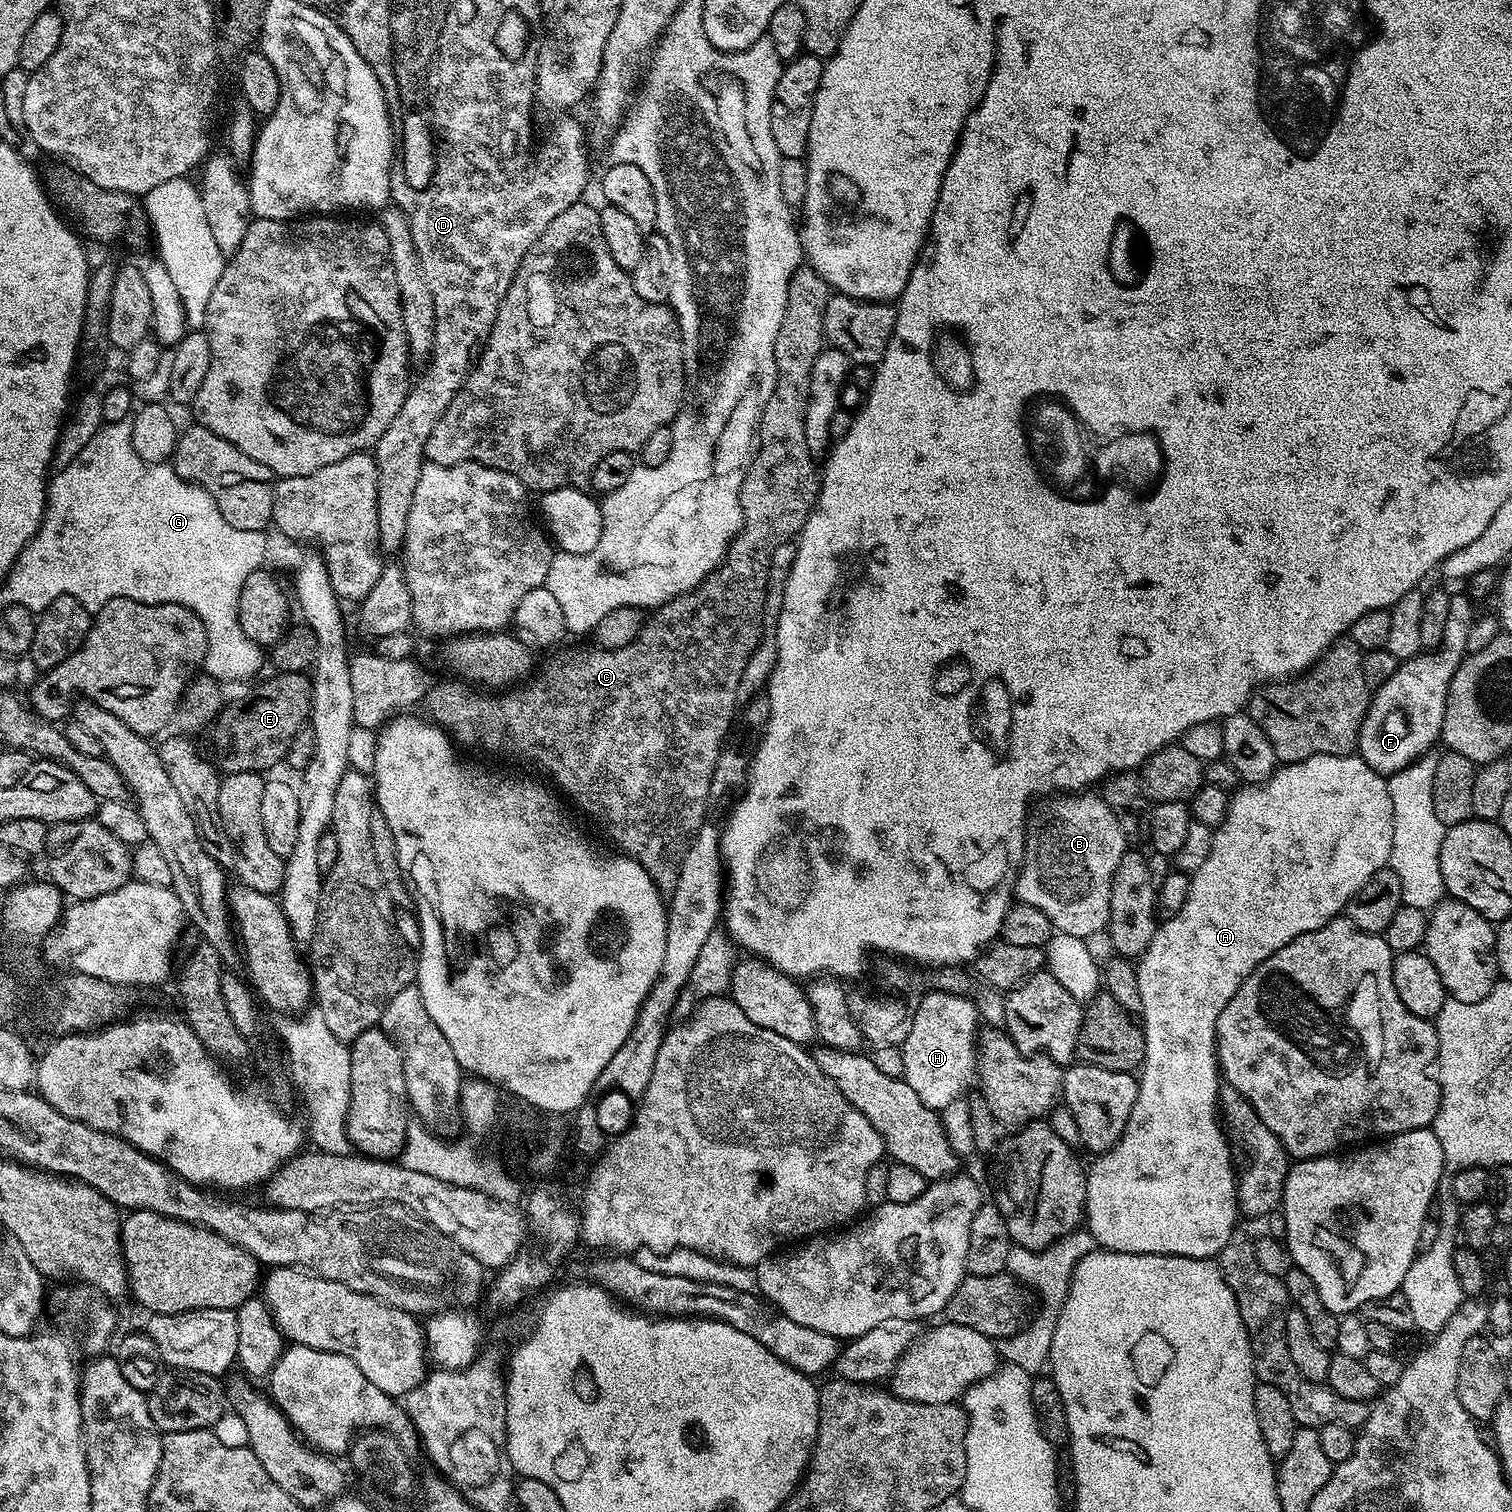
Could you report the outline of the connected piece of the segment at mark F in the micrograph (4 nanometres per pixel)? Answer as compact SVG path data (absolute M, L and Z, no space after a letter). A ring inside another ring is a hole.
M1452 596L1450 614L1446 618L1446 634L1439 648L1421 651L1413 660L1397 663L1394 674L1381 688L1371 693L1356 748L1358 755L1385 778L1402 771L1420 757L1429 755L1433 751L1432 743L1440 740L1448 684L1468 652L1470 626L1474 622L1473 601L1465 596Z

